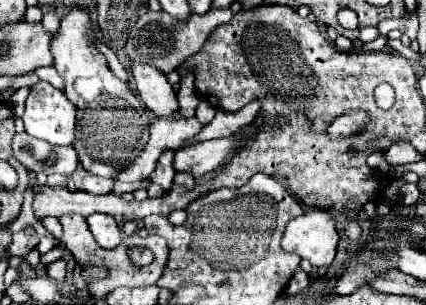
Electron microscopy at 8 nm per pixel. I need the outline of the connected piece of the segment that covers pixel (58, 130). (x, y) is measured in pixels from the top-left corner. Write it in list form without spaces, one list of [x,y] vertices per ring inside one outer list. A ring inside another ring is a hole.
[[[48,82],[30,88],[24,110],[26,134],[46,140],[54,146],[72,146],[76,128],[76,106]]]

